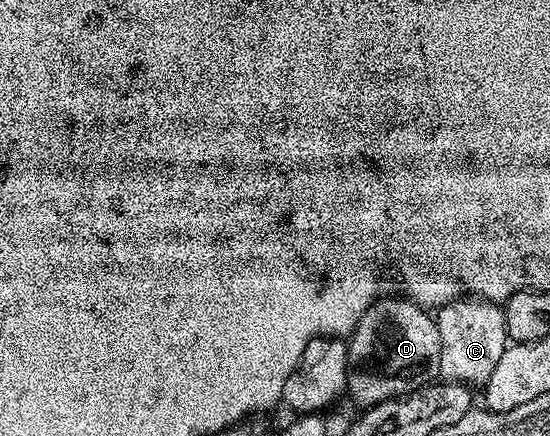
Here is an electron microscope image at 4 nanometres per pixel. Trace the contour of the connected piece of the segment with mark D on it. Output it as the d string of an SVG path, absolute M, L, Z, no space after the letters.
M400 294L392 295L374 300L347 340L350 361L361 360L357 372L355 368L346 375L347 396L365 410L424 387L440 370L436 319L415 301Z

